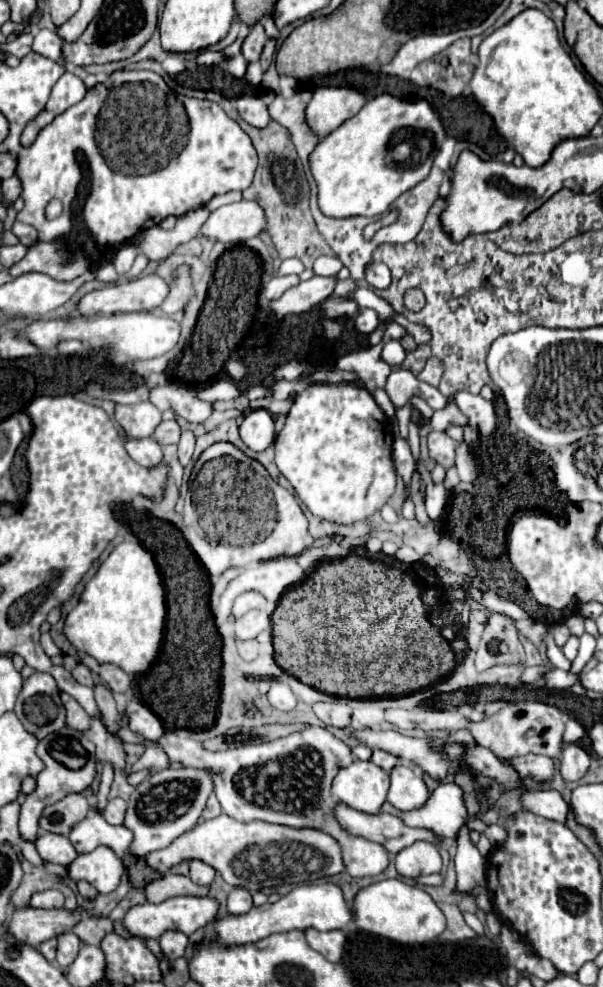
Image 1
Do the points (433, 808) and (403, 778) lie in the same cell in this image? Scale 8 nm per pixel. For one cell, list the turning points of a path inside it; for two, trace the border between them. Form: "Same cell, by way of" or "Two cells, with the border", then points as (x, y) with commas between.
Two cells, with the border (387, 802), (393, 805), (393, 808), (400, 811), (411, 811), (412, 809), (423, 807), (424, 803), (430, 798), (431, 792)

